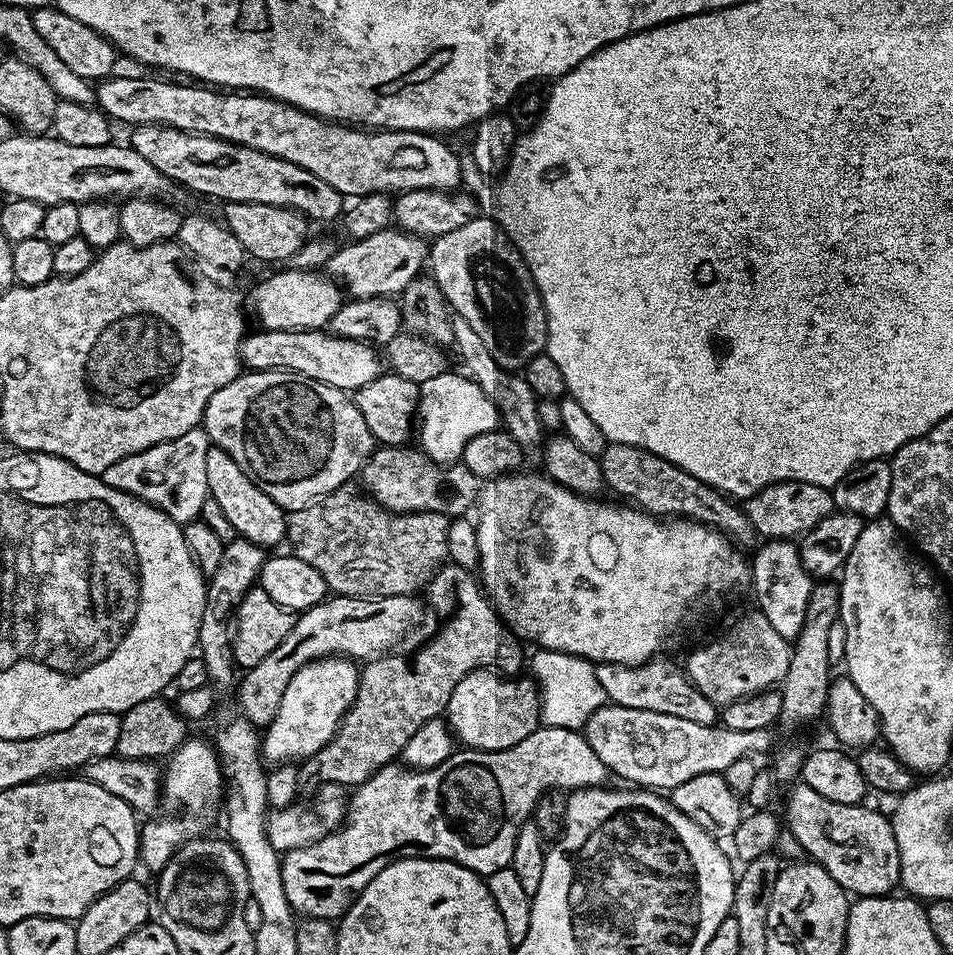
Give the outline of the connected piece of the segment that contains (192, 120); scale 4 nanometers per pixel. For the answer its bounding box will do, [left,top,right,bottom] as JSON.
[96,75,460,198]

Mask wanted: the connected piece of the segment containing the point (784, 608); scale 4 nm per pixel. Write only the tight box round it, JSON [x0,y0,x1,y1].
[750,540,813,641]

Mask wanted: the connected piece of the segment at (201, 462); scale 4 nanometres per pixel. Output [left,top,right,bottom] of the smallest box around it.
[102,427,210,526]

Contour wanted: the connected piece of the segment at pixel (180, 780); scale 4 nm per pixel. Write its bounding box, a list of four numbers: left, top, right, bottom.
[138,738,226,874]

